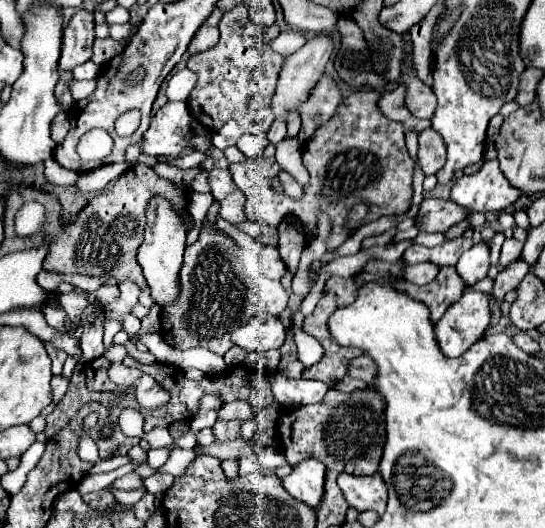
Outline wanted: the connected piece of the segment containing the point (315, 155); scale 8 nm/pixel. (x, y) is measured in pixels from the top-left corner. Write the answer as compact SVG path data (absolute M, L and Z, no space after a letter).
M369 89L369 91L355 91L349 97L343 99L343 103L339 105L335 117L321 125L313 139L307 143L307 149L303 151L303 161L307 171L311 173L311 185L305 189L305 195L301 201L293 201L285 195L277 195L273 193L273 189L269 187L269 177L277 175L279 165L269 163L265 169L259 169L255 159L247 159L243 163L237 165L229 165L229 171L233 175L233 181L237 183L237 187L243 191L245 195L245 215L249 221L257 221L257 223L267 223L277 227L283 217L295 217L301 223L309 223L309 225L317 225L317 213L325 211L331 217L331 237L327 243L327 249L335 249L339 247L345 239L347 239L347 231L345 231L345 217L349 213L349 209L357 203L367 203L369 205L369 215L365 219L365 223L379 219L381 215L405 215L411 207L411 199L413 199L413 173L417 163L411 159L411 155L407 153L405 147L405 127L399 121L391 121L387 119L381 109L379 109L379 99L383 97L381 91Z

